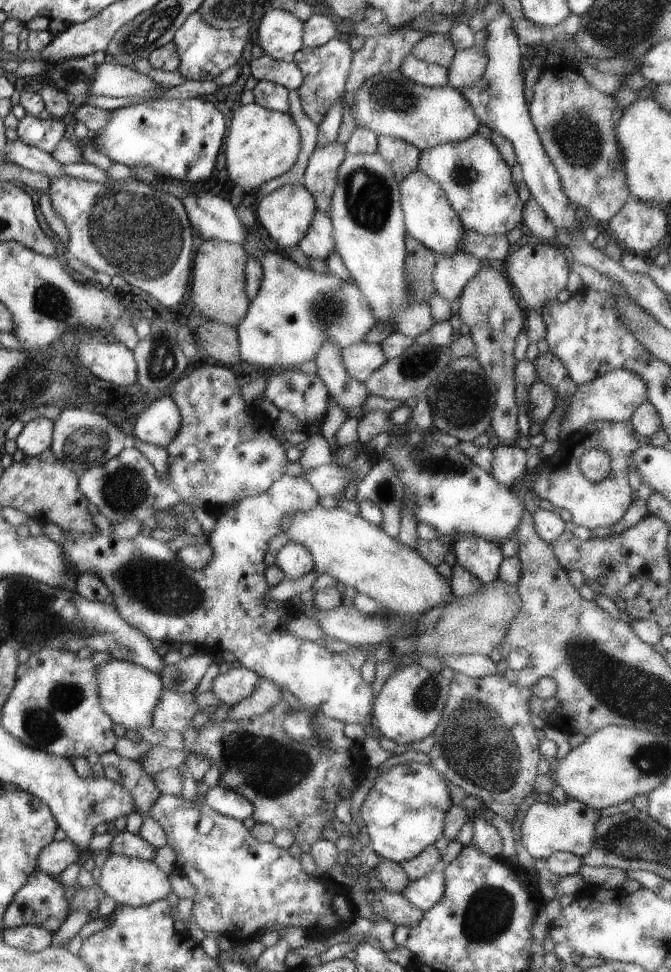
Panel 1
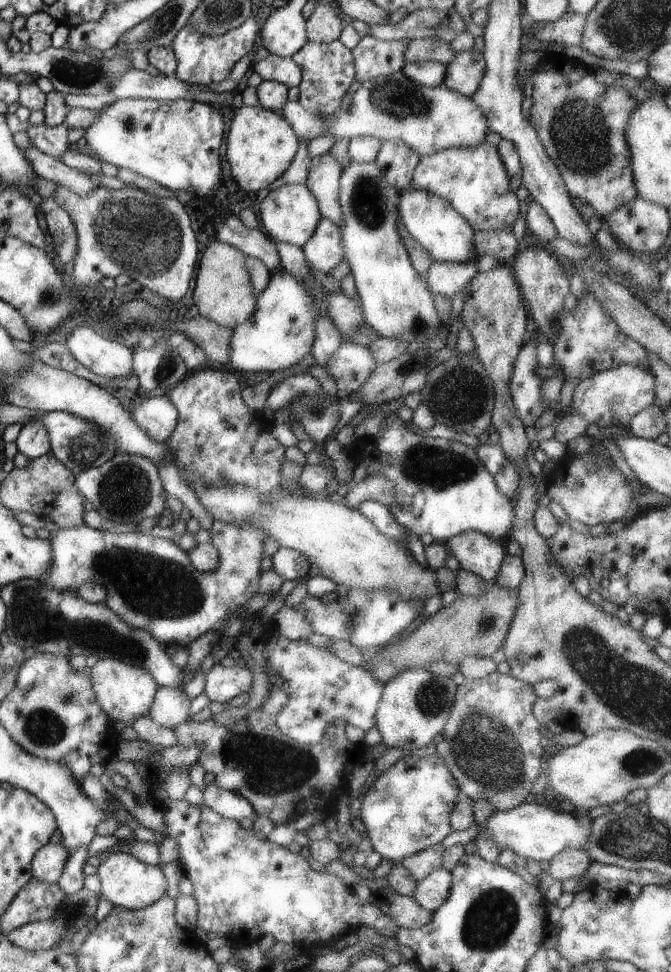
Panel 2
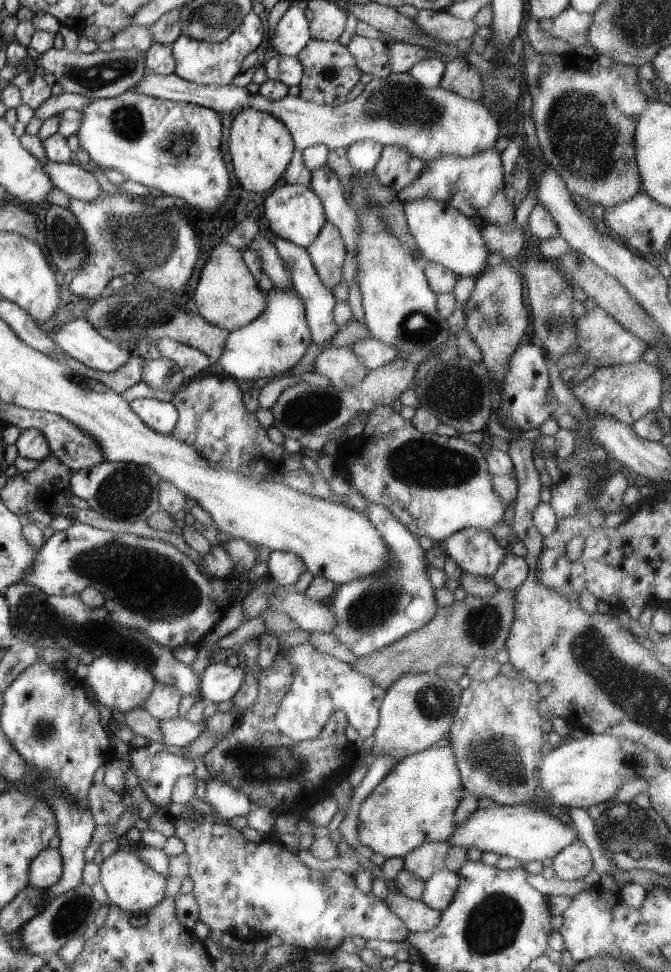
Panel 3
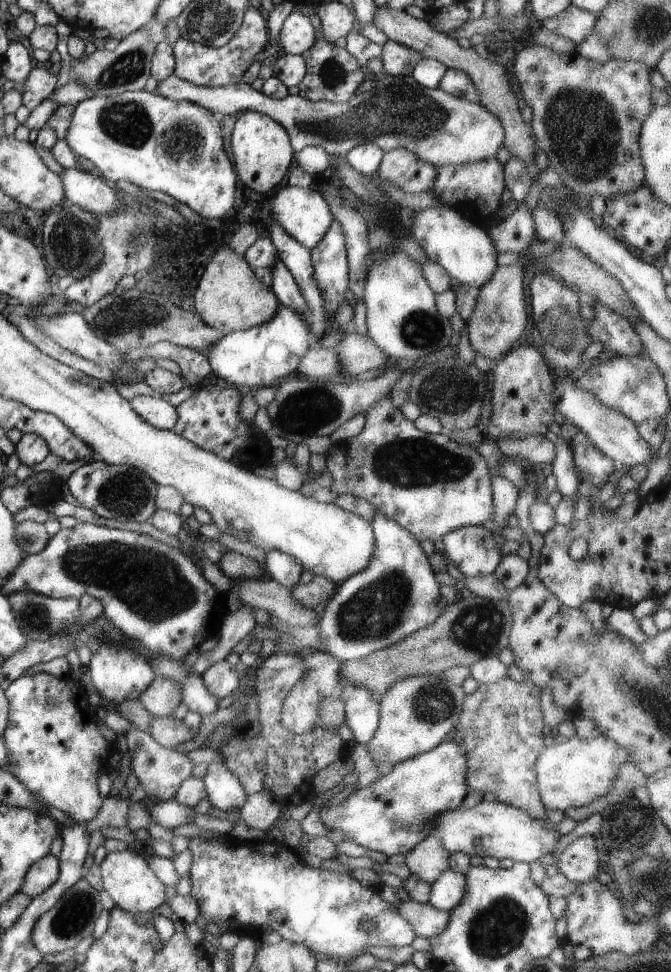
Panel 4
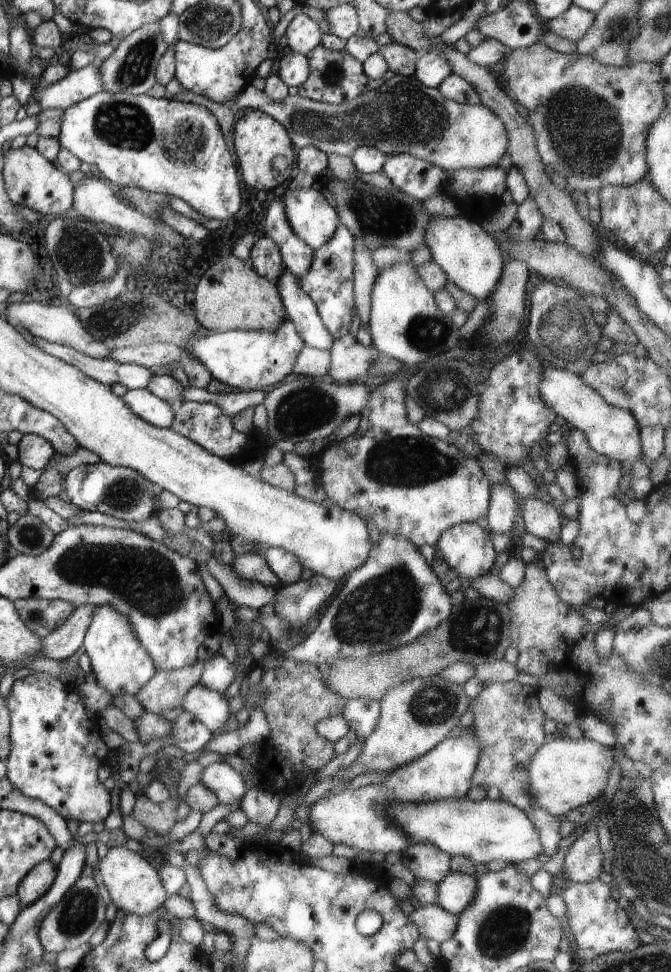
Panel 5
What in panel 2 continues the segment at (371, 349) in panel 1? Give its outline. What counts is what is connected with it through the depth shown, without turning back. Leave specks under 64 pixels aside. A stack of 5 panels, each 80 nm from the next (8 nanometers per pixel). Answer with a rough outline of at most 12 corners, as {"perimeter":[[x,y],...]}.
{"perimeter":[[344,342],[326,372],[342,396],[376,366],[368,347]]}

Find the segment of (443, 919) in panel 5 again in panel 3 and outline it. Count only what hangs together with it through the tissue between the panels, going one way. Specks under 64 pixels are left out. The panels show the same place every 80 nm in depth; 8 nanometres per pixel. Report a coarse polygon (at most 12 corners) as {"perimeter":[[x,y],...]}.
{"perimeter":[[389,891],[383,902],[410,933],[436,928],[442,912]]}

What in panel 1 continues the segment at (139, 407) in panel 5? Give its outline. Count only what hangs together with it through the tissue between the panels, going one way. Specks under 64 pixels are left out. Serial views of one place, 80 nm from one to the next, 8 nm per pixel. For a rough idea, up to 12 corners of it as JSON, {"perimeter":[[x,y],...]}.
{"perimeter":[[166,393],[138,414],[133,433],[167,448],[182,414]]}

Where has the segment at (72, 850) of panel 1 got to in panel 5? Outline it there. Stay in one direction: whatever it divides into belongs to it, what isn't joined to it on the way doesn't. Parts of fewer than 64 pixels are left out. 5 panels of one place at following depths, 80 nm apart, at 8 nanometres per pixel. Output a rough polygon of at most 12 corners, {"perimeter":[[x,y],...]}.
{"perimeter":[[44,860],[24,876],[16,898],[22,908],[47,895],[58,869]]}

